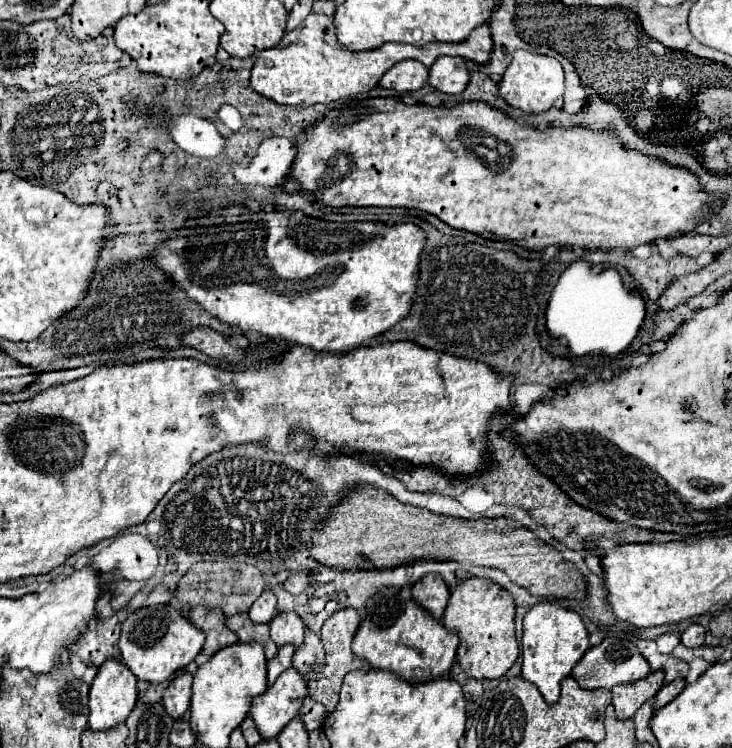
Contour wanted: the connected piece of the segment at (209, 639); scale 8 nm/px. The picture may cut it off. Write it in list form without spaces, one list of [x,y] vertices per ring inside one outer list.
[[[192,608],[190,610],[190,622],[206,634],[206,642],[202,652],[206,656],[214,656],[224,646],[232,646],[238,642],[238,636],[226,628],[224,614],[220,610],[208,610],[208,608]]]

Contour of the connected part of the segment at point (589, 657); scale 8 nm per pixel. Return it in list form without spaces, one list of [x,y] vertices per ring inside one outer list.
[[[604,638],[600,646],[590,648],[580,664],[572,670],[572,678],[586,690],[596,690],[596,688],[614,688],[618,684],[634,684],[640,678],[646,678],[650,674],[650,666],[644,660],[644,656],[638,652],[634,642],[624,642],[618,638]]]

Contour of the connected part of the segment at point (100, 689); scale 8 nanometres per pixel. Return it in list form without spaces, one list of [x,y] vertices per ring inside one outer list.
[[[106,660],[100,668],[98,674],[90,686],[90,718],[88,718],[88,728],[94,732],[104,732],[112,730],[114,726],[122,724],[132,708],[136,706],[138,700],[138,690],[136,690],[136,676],[120,662],[120,660]]]

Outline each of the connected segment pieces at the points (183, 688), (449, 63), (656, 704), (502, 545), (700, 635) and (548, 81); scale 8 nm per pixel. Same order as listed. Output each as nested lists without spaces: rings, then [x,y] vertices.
[[[190,672],[178,674],[170,686],[164,692],[164,708],[172,718],[182,718],[182,714],[190,708],[190,696],[192,696],[192,680],[194,676]]]
[[[440,56],[428,74],[428,82],[432,88],[444,94],[460,94],[468,84],[468,70],[462,58]]]
[[[674,680],[674,682],[670,682],[670,684],[664,684],[662,688],[660,688],[660,692],[656,694],[656,698],[654,698],[654,702],[652,702],[652,708],[654,708],[654,712],[658,710],[658,708],[662,708],[662,706],[666,706],[668,702],[672,702],[682,690],[684,690],[684,680]]]
[[[358,486],[358,488],[352,488],[350,492],[346,492],[346,496],[344,496],[344,502],[338,506],[338,508],[334,508],[334,512],[332,512],[332,516],[324,522],[324,526],[318,526],[316,528],[316,532],[312,534],[312,550],[310,550],[310,554],[312,554],[312,558],[314,560],[318,560],[320,564],[324,564],[324,566],[328,566],[328,568],[332,568],[332,570],[358,570],[358,566],[362,566],[366,560],[368,562],[372,562],[374,566],[376,566],[376,570],[380,570],[380,572],[386,572],[386,570],[392,570],[392,568],[396,568],[396,566],[400,566],[402,562],[406,562],[406,560],[440,560],[440,562],[458,562],[458,564],[472,564],[472,566],[490,566],[490,568],[498,568],[498,570],[502,570],[504,574],[508,574],[508,578],[514,582],[514,584],[518,584],[518,586],[522,586],[522,588],[526,588],[532,596],[538,596],[538,598],[584,598],[586,596],[586,584],[584,584],[584,576],[570,564],[570,562],[566,562],[562,556],[560,556],[560,552],[556,550],[556,548],[552,548],[552,546],[548,546],[548,544],[544,544],[540,538],[536,538],[536,534],[532,534],[530,530],[526,530],[522,524],[518,524],[518,522],[514,522],[514,520],[508,520],[508,518],[480,518],[480,520],[462,520],[462,518],[448,518],[448,516],[438,516],[438,514],[432,514],[430,510],[424,510],[424,508],[416,508],[416,506],[410,506],[410,504],[400,504],[394,496],[390,496],[390,494],[386,494],[386,492],[380,492],[380,490],[376,490],[376,488],[372,488],[372,486]]]
[[[692,624],[684,630],[682,634],[682,644],[686,648],[698,648],[704,644],[704,636],[706,636],[706,630],[700,626],[700,624]]]
[[[516,50],[510,66],[506,68],[506,72],[498,84],[498,90],[500,90],[500,96],[508,104],[512,104],[528,114],[542,112],[542,110],[552,108],[552,104],[558,98],[562,98],[562,94],[564,94],[564,70],[556,58],[550,58],[544,54],[532,54],[526,50]]]

